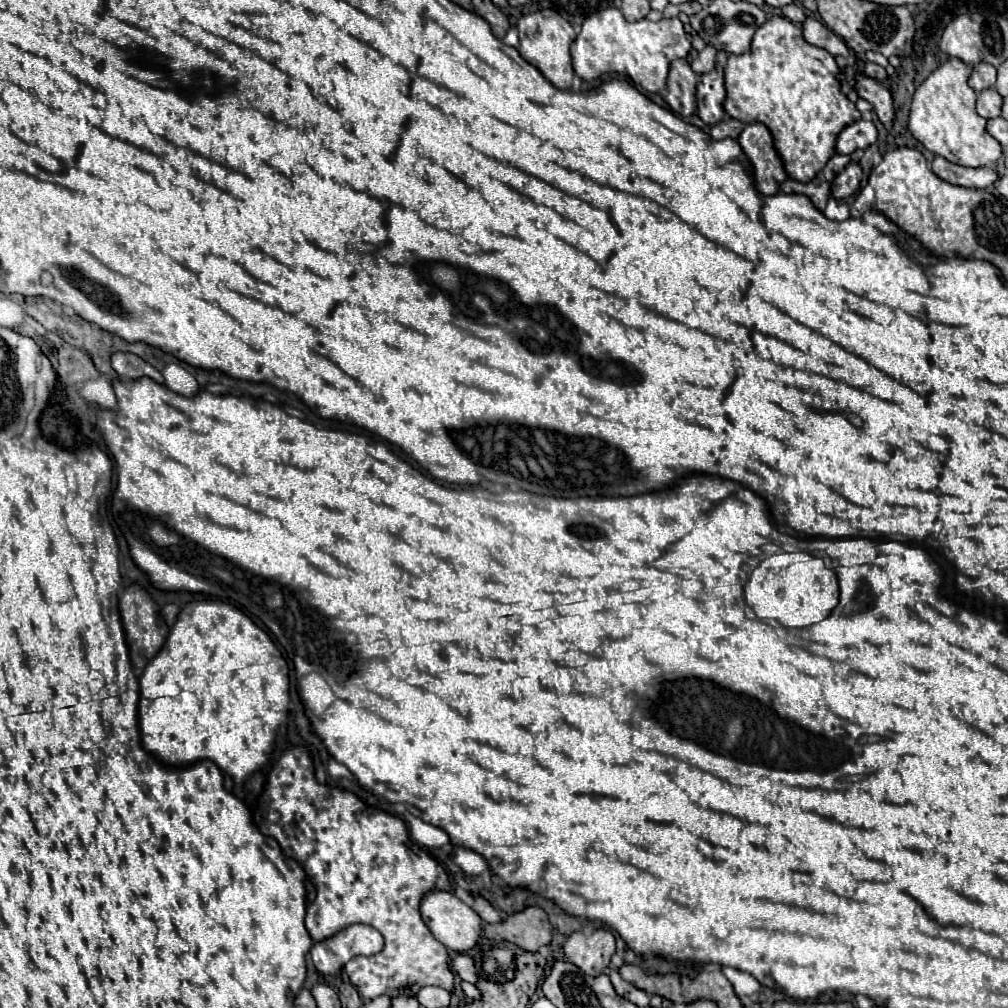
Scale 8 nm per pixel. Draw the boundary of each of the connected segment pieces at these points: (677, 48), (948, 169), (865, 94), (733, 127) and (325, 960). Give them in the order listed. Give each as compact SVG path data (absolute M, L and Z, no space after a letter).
M607 8L583 22L583 30L571 46L571 56L573 68L583 80L595 80L603 74L619 74L631 78L635 86L647 92L661 92L667 82L671 60L687 58L689 50L691 42L679 18L663 18L659 22L643 18L639 22L627 22L621 10Z
M939 156L931 162L931 170L939 178L947 180L949 184L957 184L957 186L965 186L965 188L987 188L999 178L999 174L993 166L967 168L967 166L953 164L953 162L939 158Z
M857 74L855 88L857 88L859 96L865 98L873 106L873 110L879 116L881 124L889 130L893 126L893 120L895 120L895 108L893 108L891 92L885 86L881 86L877 80L867 78L863 74Z
M727 116L727 118L723 118L719 124L715 124L715 126L711 128L711 136L713 136L715 140L737 138L737 136L741 134L741 130L743 130L743 122Z
M353 924L335 936L313 944L311 958L321 974L337 974L353 956L381 952L383 936L367 924Z

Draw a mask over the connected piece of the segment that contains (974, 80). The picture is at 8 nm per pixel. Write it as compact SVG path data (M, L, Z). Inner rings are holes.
M979 62L979 64L973 66L973 74L969 78L969 86L979 94L981 90L995 86L995 76L997 76L997 72L995 72L995 68L991 64Z

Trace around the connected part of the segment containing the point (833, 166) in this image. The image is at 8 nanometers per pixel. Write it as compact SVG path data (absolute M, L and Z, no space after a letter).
M835 154L835 156L831 156L829 162L827 162L825 168L823 168L825 180L827 180L827 182L833 182L833 178L835 178L835 176L837 176L849 162L851 162L849 156L843 156L843 154Z

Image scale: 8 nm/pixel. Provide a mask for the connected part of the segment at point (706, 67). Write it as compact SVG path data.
M705 46L701 52L697 52L697 56L693 56L691 60L691 68L695 74L707 74L713 70L715 66L715 56L717 56L717 50L713 46Z

